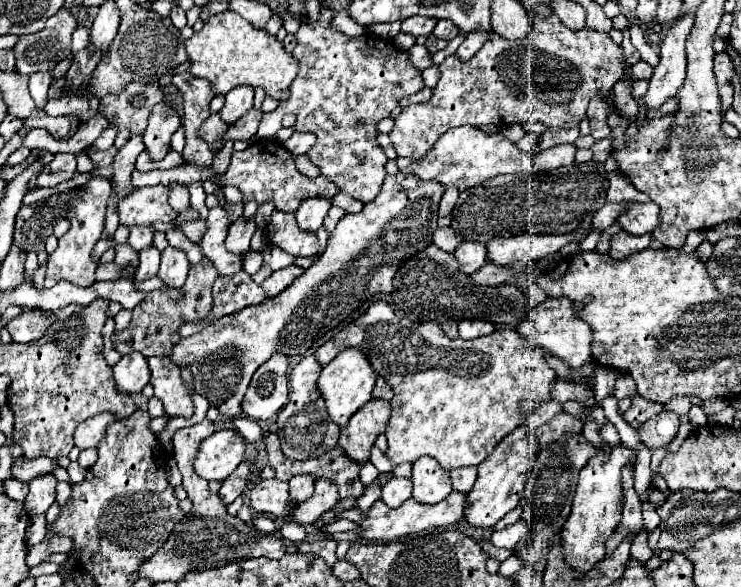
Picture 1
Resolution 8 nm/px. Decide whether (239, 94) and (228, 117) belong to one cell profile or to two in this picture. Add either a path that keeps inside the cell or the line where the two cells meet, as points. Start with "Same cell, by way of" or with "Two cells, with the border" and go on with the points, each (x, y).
Same cell, by way of (233, 106)

